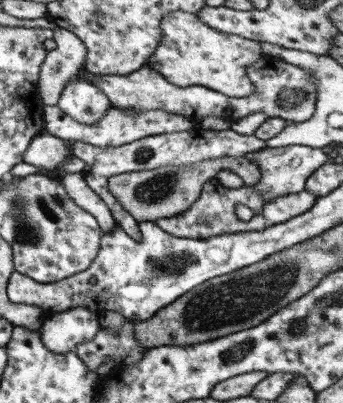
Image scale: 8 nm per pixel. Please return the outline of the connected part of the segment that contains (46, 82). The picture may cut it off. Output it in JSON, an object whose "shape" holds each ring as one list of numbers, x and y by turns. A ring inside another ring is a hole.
{"shape":[[56,28,53,31,51,39,57,45,52,51,47,51,45,60,41,64,40,74,37,80,38,93,45,106,58,105,59,97,63,88,72,79,79,77,85,70,85,58,87,58,87,49,82,41,72,34,67,28]]}

